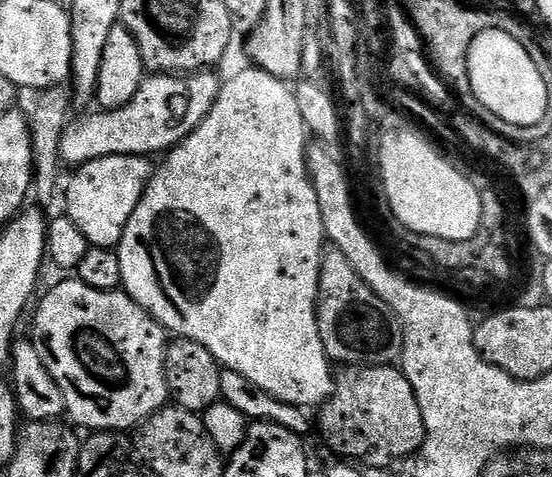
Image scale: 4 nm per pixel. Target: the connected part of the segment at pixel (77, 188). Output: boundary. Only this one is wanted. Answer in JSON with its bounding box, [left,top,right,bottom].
[65,156,153,249]

